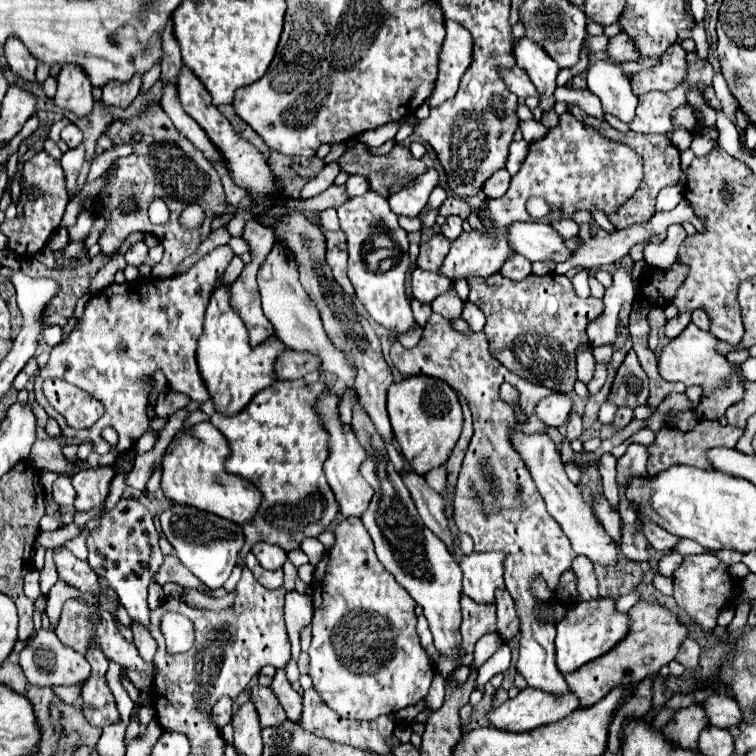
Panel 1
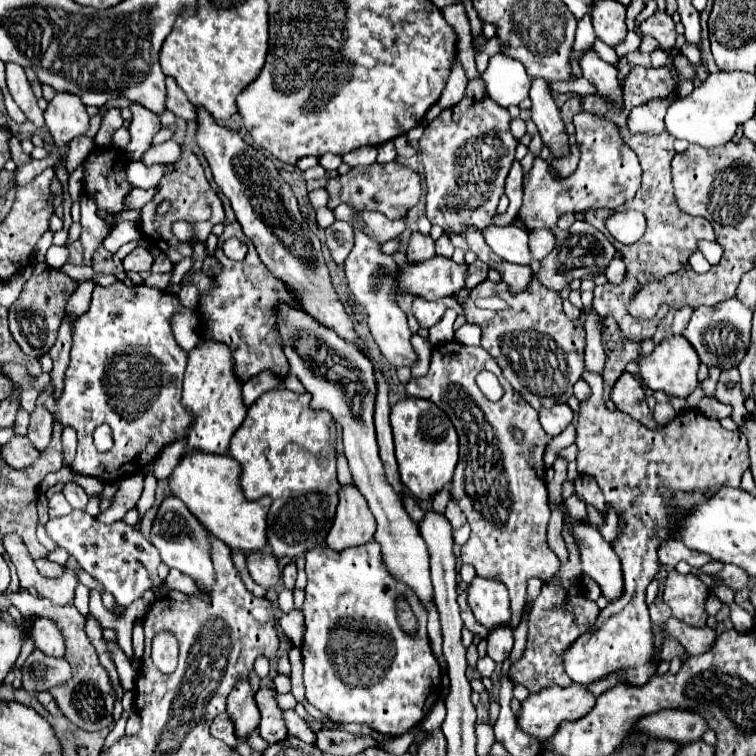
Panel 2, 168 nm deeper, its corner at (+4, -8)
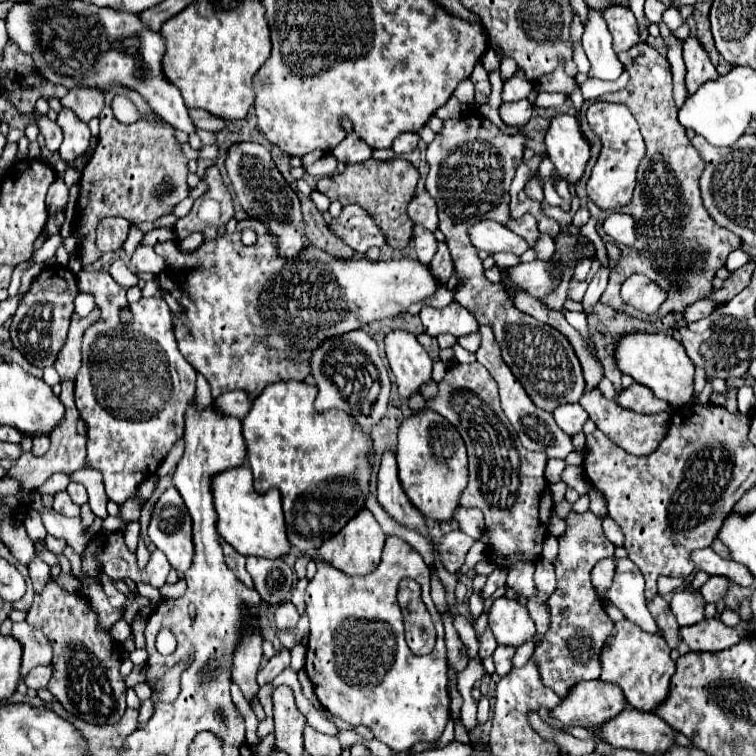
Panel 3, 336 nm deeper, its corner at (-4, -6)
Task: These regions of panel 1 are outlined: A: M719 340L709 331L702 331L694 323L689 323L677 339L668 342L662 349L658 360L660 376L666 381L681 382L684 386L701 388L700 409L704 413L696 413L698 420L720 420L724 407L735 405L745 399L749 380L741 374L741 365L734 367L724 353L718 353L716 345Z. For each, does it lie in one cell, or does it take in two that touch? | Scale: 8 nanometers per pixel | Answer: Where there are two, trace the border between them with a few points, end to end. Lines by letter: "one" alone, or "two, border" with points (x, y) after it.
A: one

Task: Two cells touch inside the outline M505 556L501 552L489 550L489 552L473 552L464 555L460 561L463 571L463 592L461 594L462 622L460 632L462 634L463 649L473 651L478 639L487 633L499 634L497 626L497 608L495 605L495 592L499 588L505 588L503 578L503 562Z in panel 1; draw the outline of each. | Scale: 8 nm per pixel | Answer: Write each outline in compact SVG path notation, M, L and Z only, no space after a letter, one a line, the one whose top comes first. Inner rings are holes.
M473 552L464 555L460 561L463 571L463 594L468 595L475 603L495 603L495 592L505 588L501 552Z
M461 594L463 649L473 651L478 639L487 633L499 634L495 603L475 603L466 594Z

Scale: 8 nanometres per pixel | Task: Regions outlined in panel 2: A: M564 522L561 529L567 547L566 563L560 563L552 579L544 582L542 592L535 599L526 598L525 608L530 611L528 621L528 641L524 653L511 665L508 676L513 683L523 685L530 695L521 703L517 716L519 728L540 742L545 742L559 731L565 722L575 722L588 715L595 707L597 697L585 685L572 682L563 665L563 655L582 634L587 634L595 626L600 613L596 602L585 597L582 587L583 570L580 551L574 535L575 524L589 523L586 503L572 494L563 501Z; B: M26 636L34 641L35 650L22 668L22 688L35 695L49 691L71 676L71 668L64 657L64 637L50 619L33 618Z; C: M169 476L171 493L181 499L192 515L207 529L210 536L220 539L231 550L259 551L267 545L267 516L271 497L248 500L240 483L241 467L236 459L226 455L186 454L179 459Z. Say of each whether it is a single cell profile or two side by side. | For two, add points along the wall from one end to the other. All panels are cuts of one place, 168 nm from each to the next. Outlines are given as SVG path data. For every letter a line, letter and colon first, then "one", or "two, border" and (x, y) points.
A: two, border (572, 683), (567, 686), (554, 684), (531, 694)
B: two, border (35, 650), (39, 650), (43, 654), (60, 656), (62, 658)
C: one

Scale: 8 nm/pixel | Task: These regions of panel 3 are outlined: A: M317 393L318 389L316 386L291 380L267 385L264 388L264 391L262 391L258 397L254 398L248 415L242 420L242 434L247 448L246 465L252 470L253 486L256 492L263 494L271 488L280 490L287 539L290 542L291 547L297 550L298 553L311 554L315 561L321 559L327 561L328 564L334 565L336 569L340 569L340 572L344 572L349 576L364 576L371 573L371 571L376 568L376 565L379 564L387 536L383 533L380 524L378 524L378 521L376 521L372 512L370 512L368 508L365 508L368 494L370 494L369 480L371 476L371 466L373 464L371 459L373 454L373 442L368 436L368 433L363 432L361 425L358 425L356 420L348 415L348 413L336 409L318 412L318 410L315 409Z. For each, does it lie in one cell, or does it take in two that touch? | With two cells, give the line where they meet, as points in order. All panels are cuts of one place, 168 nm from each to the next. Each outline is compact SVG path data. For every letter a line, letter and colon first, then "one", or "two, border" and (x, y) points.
A: two, border (364, 508), (337, 532), (311, 554)

